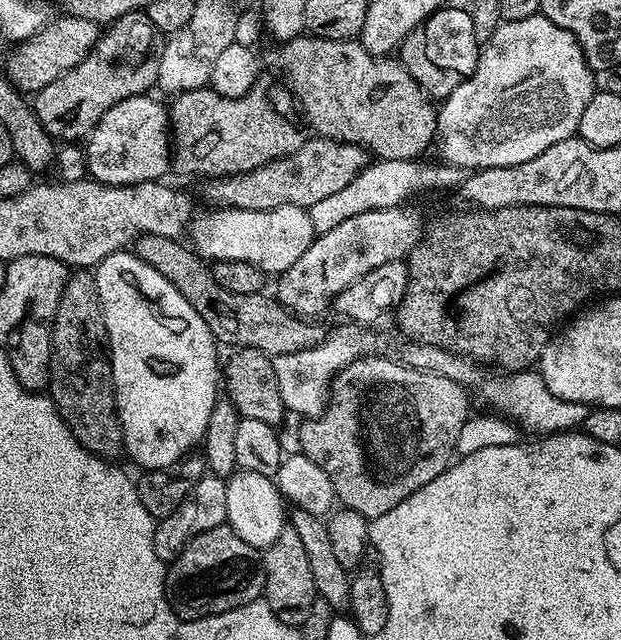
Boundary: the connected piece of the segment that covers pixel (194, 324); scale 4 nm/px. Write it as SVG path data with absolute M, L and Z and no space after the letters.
M123 248L107 256L93 271L106 315L106 336L110 367L114 377L114 399L122 425L125 453L143 471L163 470L182 461L194 445L206 437L208 416L220 400L220 362L214 333L200 320L200 312L188 304L164 276L129 249Z

